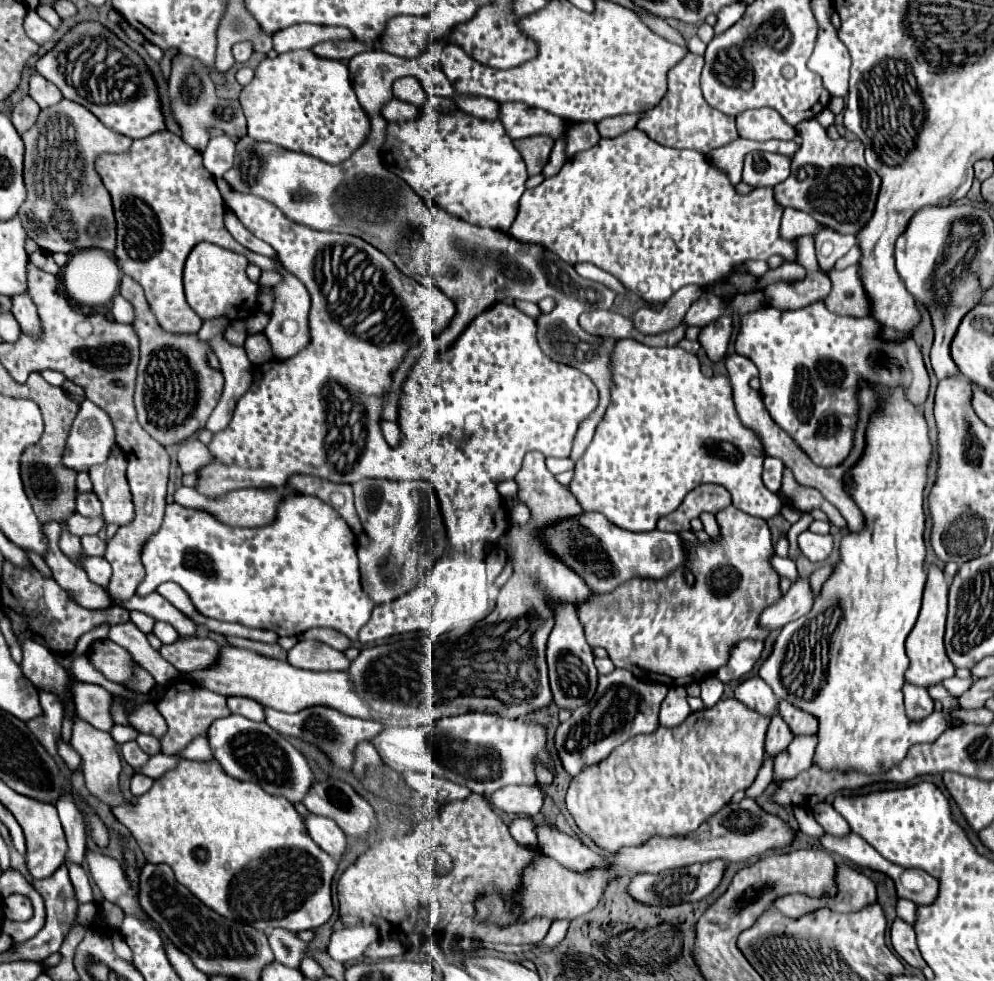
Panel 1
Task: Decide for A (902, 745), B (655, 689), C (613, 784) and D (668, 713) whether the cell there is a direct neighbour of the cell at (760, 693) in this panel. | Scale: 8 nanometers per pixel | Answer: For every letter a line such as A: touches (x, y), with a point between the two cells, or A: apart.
A: touches (769, 686)
B: apart
C: touches (750, 708)
D: apart

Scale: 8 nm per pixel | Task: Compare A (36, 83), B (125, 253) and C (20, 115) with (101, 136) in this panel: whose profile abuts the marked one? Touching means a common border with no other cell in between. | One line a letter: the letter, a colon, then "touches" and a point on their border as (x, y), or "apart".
A: touches (53, 105)
B: touches (108, 189)
C: touches (34, 123)

